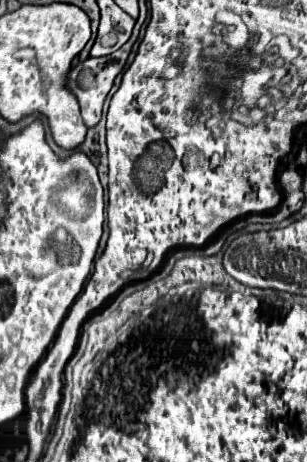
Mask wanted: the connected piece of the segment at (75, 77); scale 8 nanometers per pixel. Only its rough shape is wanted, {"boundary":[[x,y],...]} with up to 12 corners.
{"boundary":[[134,36],[116,52],[74,66],[70,90],[96,126]]}

